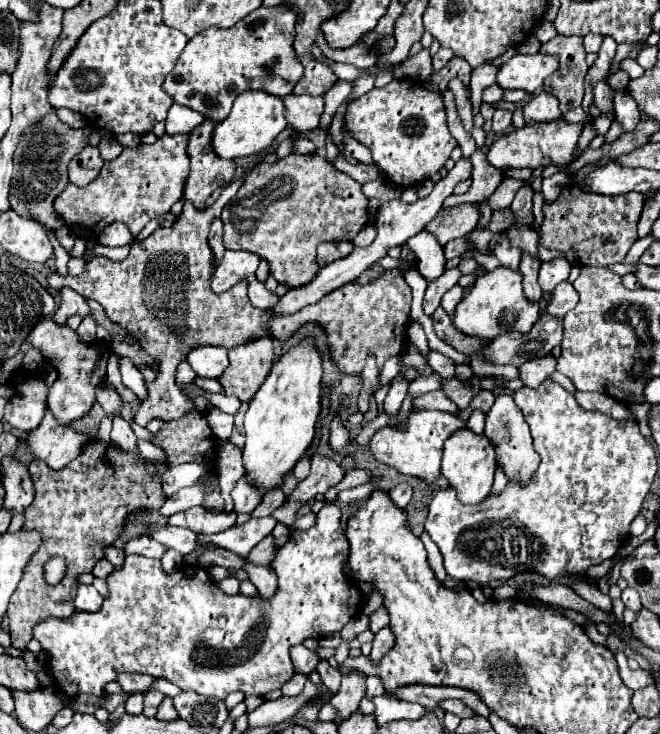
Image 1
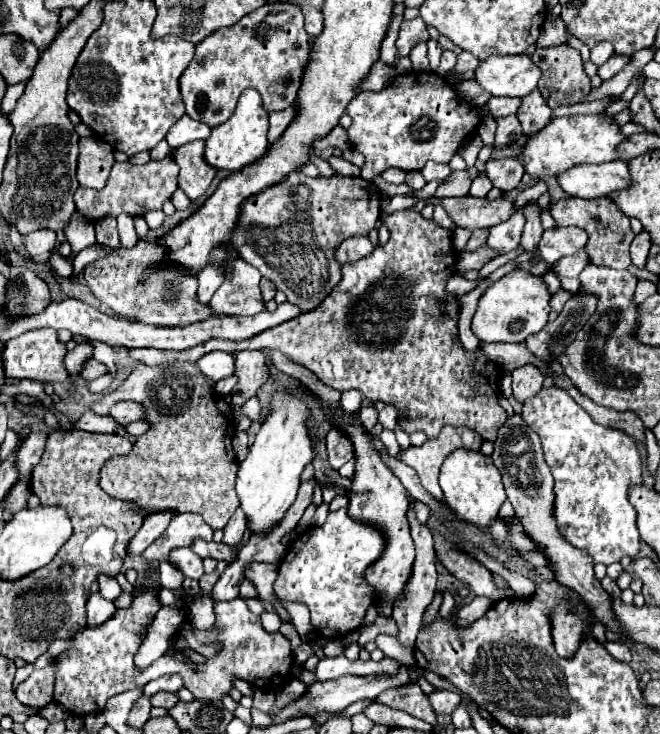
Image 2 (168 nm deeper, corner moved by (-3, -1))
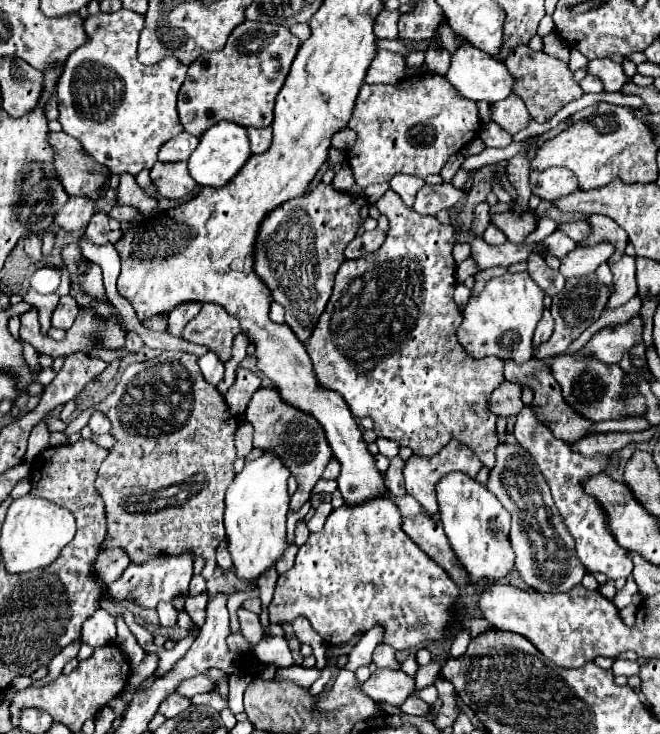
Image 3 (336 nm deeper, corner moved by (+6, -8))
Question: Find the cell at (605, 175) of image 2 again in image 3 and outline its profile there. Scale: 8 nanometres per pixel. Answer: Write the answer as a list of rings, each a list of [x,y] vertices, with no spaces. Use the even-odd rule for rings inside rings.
[[[561,167],[531,171],[529,183],[531,183],[531,193],[549,203],[555,201],[555,197],[563,197],[567,193],[577,191],[575,175],[569,169],[561,169]]]

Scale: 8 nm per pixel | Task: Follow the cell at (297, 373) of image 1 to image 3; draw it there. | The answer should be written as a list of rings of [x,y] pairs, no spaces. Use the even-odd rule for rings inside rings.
[[[261,455],[259,459],[245,465],[241,473],[235,475],[235,481],[229,485],[225,495],[225,531],[229,555],[233,559],[235,575],[245,583],[257,583],[257,579],[271,569],[287,549],[287,467],[275,455]]]

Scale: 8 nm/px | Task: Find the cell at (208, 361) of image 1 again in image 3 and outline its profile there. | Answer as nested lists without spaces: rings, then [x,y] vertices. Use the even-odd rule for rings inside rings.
[[[205,353],[205,355],[199,359],[199,365],[201,365],[201,373],[203,373],[203,377],[205,377],[207,383],[217,385],[217,383],[223,379],[225,367],[223,367],[223,363],[221,363],[213,353]]]

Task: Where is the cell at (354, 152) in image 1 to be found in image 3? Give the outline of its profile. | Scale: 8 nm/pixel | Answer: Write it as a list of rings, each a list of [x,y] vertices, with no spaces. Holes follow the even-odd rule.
[[[451,183],[441,185],[425,184],[417,193],[413,209],[421,215],[435,215],[442,209],[454,207],[463,199],[463,191],[455,188]],[[431,199],[431,207],[427,203]],[[425,201],[425,203],[421,203]]]

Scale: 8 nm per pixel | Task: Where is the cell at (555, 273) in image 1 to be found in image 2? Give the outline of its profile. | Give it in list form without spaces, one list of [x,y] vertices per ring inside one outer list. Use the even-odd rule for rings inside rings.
[[[580,250],[580,252],[574,254],[574,256],[566,256],[566,258],[558,260],[558,262],[552,266],[552,272],[554,272],[560,280],[562,280],[562,278],[576,278],[586,264],[590,264],[590,262],[588,262],[588,254],[584,254],[584,250]]]

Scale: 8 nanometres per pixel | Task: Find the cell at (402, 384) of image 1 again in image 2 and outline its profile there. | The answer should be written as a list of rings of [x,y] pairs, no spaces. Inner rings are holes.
[[[384,428],[384,432],[380,434],[380,440],[382,440],[384,448],[390,452],[390,456],[396,456],[396,454],[398,454],[400,446],[398,446],[396,436],[394,436],[394,432],[392,432],[392,430],[386,430],[386,428]]]

